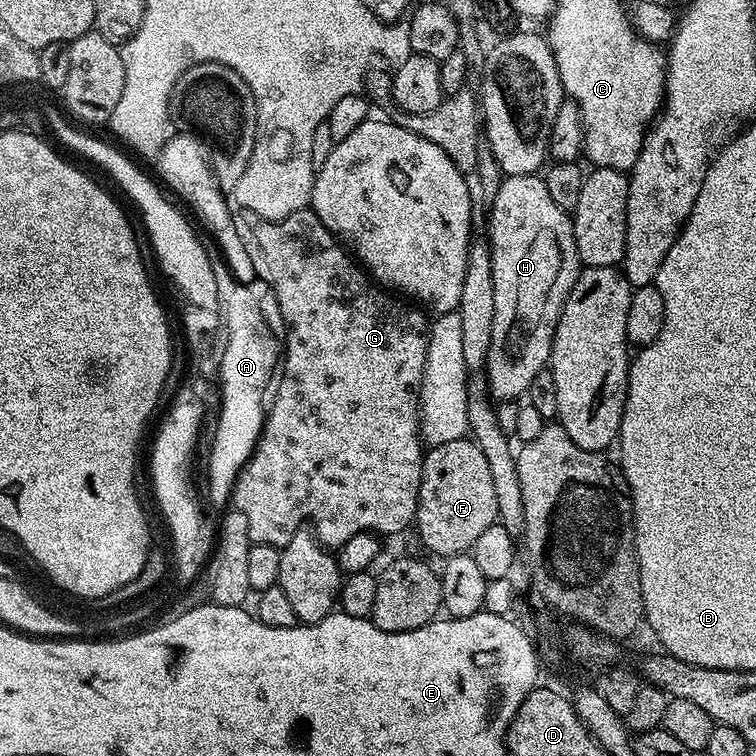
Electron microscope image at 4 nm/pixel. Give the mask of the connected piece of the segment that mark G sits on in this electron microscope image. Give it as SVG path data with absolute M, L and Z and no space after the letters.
M311 207L290 214L285 220L267 220L254 214L254 210L241 208L233 211L233 220L235 229L242 238L242 245L246 246L246 251L254 262L256 280L268 284L271 299L276 299L276 304L280 307L280 316L292 331L292 341L289 344L285 343L282 348L282 371L275 385L276 397L273 400L271 397L267 405L260 439L256 442L252 457L245 462L240 475L236 477L236 485L232 487L230 500L235 511L246 514L253 544L269 544L279 549L305 527L304 520L312 520L311 527L316 539L329 550L338 550L343 544L350 542L354 534L381 530L380 528L386 527L387 524L392 530L400 530L400 516L408 516L408 500L392 500L392 364L420 364L423 368L426 366L429 317L419 307L389 294L383 287L373 283L367 271L349 255L345 245L333 236L332 231L320 221L318 214L312 211Z

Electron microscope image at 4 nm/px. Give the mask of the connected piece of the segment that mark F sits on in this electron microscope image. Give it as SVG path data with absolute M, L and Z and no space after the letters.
M465 438L431 445L424 453L420 500L416 504L414 521L421 542L439 558L457 556L460 552L468 552L486 526L497 520L498 498L494 498L490 466L475 440Z

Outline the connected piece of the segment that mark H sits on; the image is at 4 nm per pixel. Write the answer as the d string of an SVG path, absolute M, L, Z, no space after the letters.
M539 175L504 176L490 209L486 240L491 247L493 262L494 330L490 333L486 375L489 393L497 401L512 402L527 393L532 379L545 371L551 361L556 327L566 298L580 277L582 265L576 253L572 217L552 201L546 182Z

